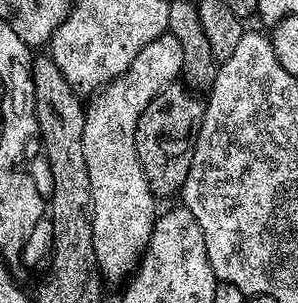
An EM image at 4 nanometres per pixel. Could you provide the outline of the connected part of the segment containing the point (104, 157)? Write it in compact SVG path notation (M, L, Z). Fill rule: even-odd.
M169 32L160 35L156 40L152 40L152 44L148 44L140 51L140 56L136 56L136 60L132 60L132 64L128 68L128 72L124 72L116 80L108 83L103 90L98 91L89 99L86 106L86 119L84 120L84 164L88 164L88 180L90 181L90 208L92 217L92 232L94 233L94 251L96 252L96 260L98 261L98 269L102 272L102 277L107 283L118 282L129 279L135 273L136 267L146 249L148 240L154 231L154 219L156 217L156 199L150 190L148 180L144 176L144 172L140 168L140 156L136 156L136 124L140 120L140 116L144 112L144 108L148 108L148 104L152 104L154 97L167 86L168 83L182 78L182 69L184 68L184 51L180 48L180 40L176 40L176 36L172 36Z

